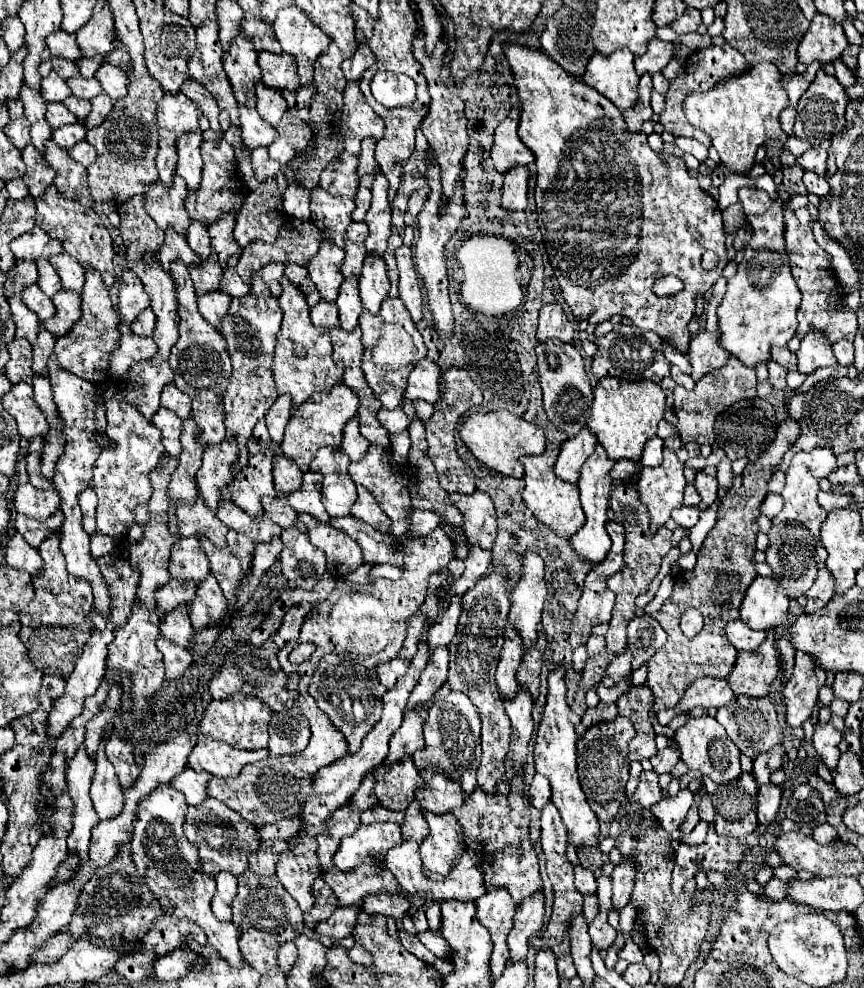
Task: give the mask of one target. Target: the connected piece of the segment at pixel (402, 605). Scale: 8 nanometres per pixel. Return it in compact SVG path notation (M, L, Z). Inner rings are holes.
M434 529L428 535L418 535L404 543L404 573L398 581L388 581L388 579L380 579L380 577L372 579L370 571L374 565L370 565L370 563L364 563L350 575L344 575L342 579L338 579L330 597L320 601L318 605L310 607L310 611L302 623L300 637L296 641L286 643L278 651L278 661L280 661L282 671L300 675L300 693L306 695L308 681L310 681L318 661L326 653L338 653L342 657L356 659L360 665L364 665L368 669L398 657L398 651L402 649L402 643L406 639L406 619L410 615L414 615L420 609L420 605L424 603L428 577L432 573L440 571L452 557L454 557L454 551L452 551L448 535L442 529ZM370 591L378 591L378 597L372 595ZM304 641L312 641L316 645L314 655L306 663L300 663L300 665L290 663L288 661L290 651Z

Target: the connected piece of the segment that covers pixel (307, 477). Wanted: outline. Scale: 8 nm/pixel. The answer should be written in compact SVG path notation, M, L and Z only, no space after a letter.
M304 473L304 483L298 491L290 493L288 503L298 511L298 513L308 513L316 517L318 521L328 521L330 515L326 513L322 499L320 499L320 489L322 489L322 473Z

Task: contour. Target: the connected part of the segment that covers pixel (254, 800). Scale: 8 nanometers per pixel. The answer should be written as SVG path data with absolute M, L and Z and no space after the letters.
M310 695L298 697L296 705L302 709L304 717L308 717L308 723L310 723L312 735L310 735L308 747L302 753L282 757L280 765L272 765L272 757L266 757L258 763L246 765L236 777L226 777L226 779L210 777L206 787L208 797L214 797L226 803L232 811L236 811L238 815L242 815L254 825L276 823L280 819L298 815L298 811L304 807L306 799L310 797L312 777L316 775L316 771L346 755L346 739L342 739L344 735L334 729L334 725L326 715L322 715L322 711L318 709L318 705Z

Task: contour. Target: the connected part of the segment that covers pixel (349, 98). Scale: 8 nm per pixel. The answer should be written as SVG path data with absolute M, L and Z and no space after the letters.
M358 81L348 83L344 91L344 107L340 113L340 131L344 135L344 149L352 155L360 155L360 143L366 137L382 139L384 121L374 113L374 109L362 99Z

